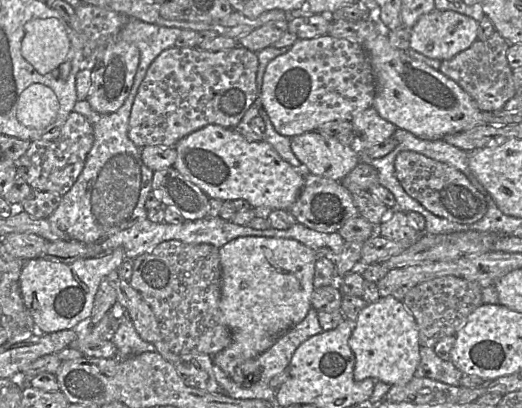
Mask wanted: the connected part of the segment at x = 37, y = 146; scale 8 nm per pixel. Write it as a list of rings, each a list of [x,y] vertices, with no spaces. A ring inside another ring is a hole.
[[[74,110],[58,127],[31,141],[26,153],[18,161],[18,176],[33,189],[66,194],[83,170],[87,155],[94,142],[92,125]]]

